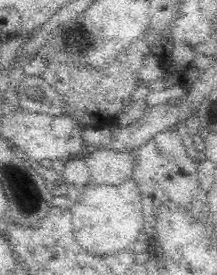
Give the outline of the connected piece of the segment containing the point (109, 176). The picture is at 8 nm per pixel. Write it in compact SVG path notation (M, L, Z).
M89 149L83 154L88 166L88 181L98 185L120 185L126 180L132 179L132 165L134 151L116 151L104 149Z

